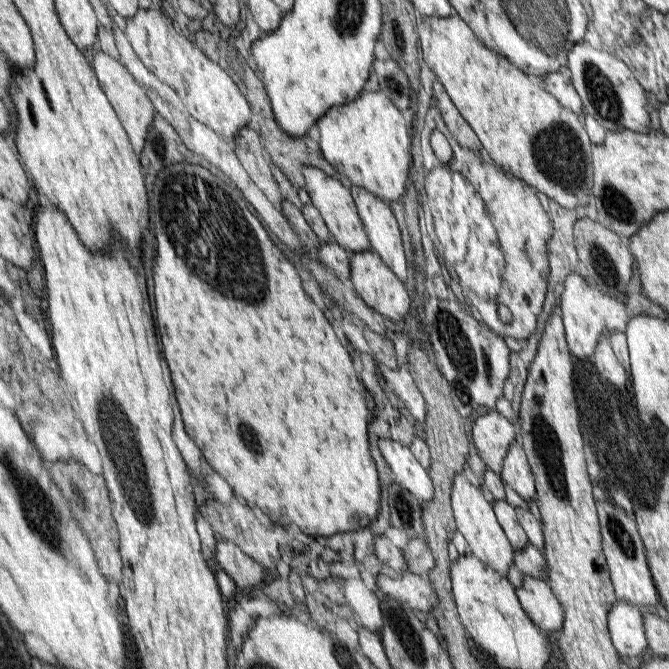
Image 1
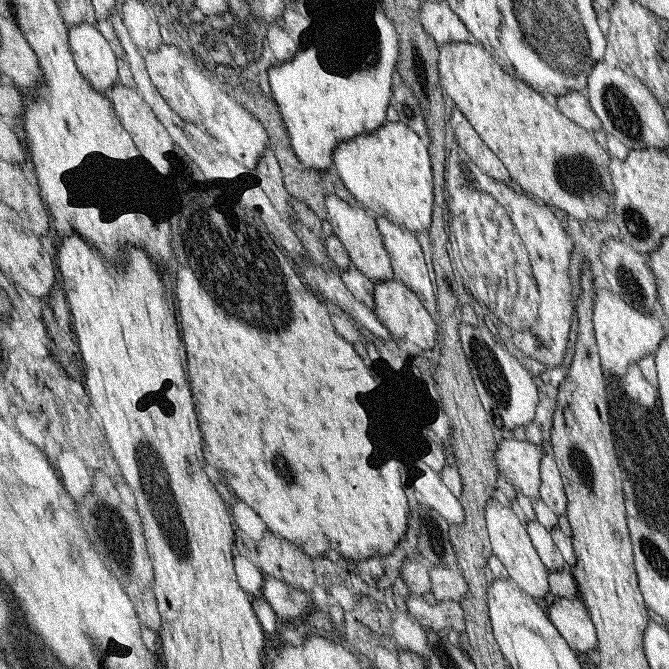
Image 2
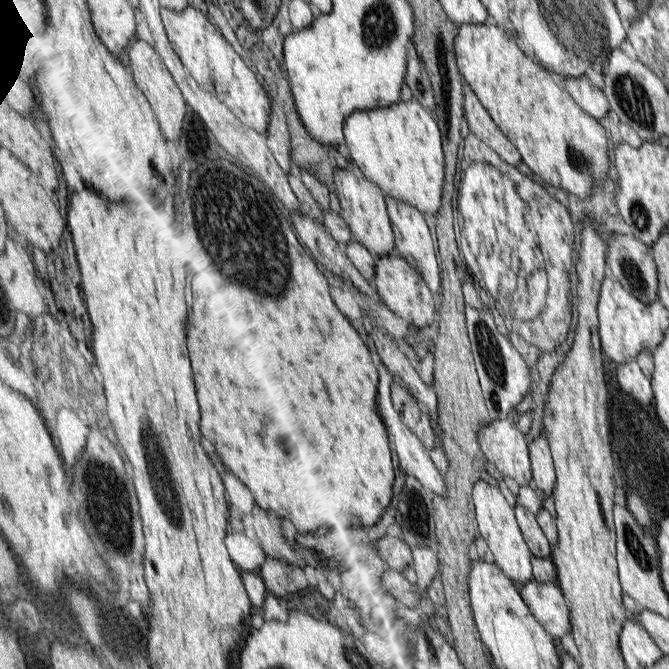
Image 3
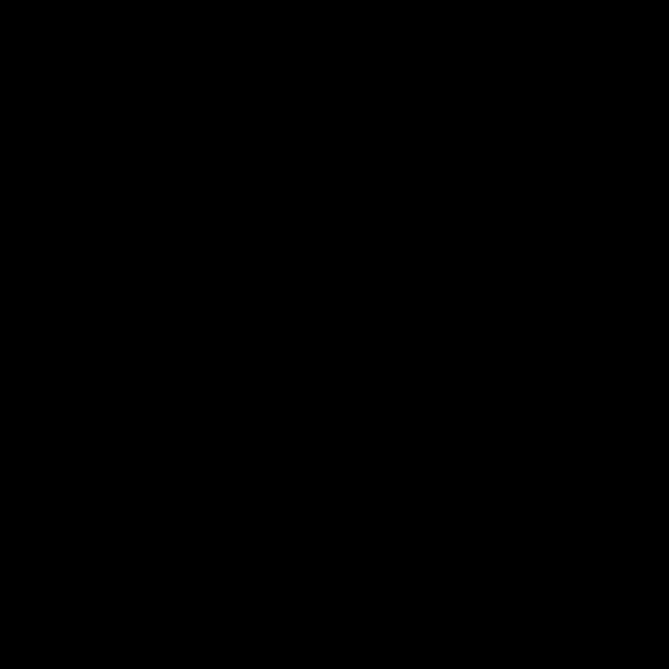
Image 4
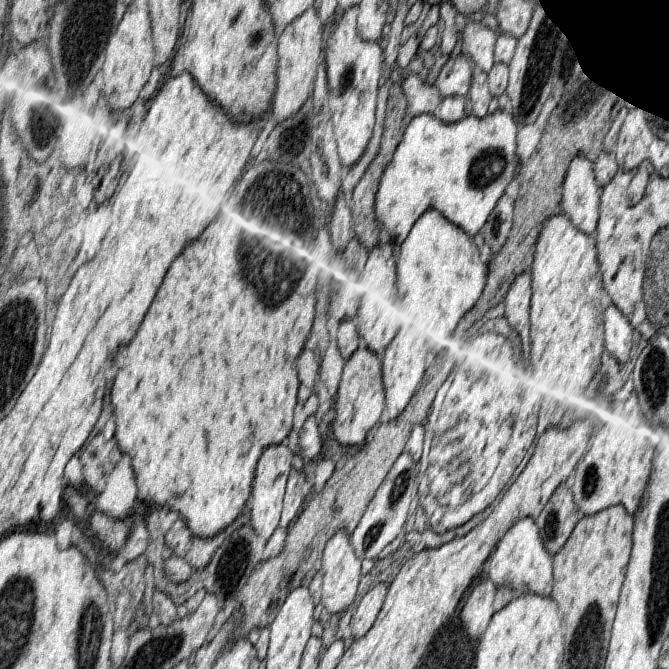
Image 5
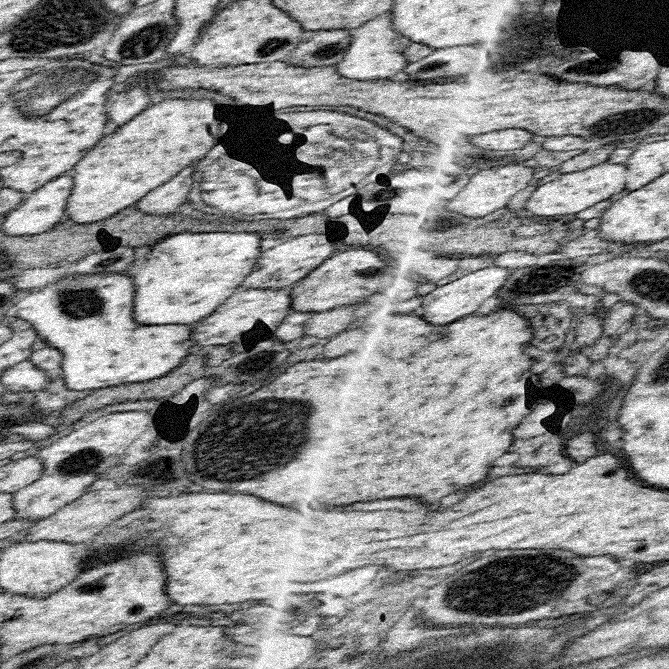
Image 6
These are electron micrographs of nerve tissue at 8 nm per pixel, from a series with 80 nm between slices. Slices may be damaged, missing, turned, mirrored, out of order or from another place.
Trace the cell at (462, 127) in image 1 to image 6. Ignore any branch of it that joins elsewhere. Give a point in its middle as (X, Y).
(164, 198)

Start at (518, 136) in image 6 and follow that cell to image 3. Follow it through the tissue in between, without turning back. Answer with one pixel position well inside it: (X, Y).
(544, 472)

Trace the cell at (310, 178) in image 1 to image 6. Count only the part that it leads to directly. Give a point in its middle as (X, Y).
(252, 312)

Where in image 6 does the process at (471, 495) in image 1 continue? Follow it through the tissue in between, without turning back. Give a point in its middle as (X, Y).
(572, 192)

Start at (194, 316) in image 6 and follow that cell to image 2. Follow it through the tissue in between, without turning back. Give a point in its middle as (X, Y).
(391, 172)

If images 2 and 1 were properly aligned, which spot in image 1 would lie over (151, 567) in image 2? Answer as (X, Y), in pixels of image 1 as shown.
(119, 538)

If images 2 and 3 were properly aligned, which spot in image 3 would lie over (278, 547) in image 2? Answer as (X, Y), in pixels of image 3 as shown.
(267, 518)

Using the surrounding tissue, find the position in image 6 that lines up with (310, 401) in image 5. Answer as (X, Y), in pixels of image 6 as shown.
(361, 322)

